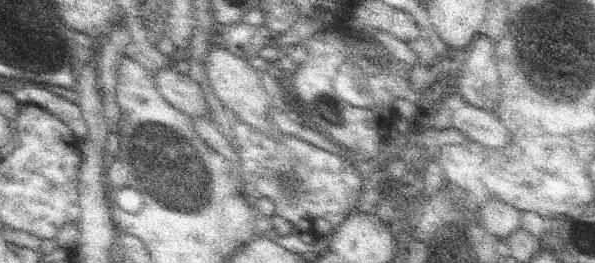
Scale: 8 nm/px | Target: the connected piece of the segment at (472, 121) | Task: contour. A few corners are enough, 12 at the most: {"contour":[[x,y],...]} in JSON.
{"contour":[[474,106],[450,112],[450,126],[490,148],[506,150],[512,136],[494,114]]}

